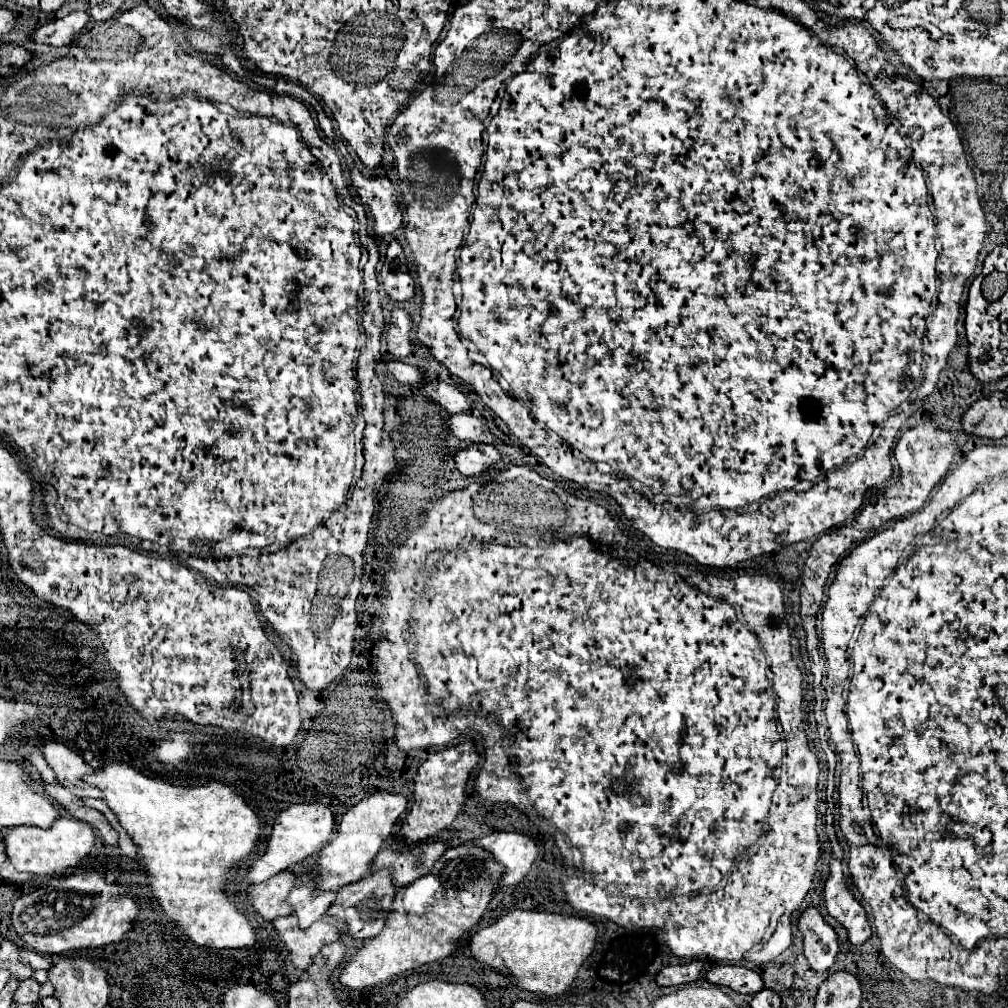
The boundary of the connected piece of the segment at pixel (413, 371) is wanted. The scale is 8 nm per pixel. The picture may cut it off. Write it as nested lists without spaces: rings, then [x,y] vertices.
[[[389,360],[389,362],[387,362],[387,372],[389,372],[395,380],[399,380],[401,384],[419,384],[419,382],[423,380],[421,372],[419,372],[415,366],[405,364],[405,362],[401,362],[401,360]]]

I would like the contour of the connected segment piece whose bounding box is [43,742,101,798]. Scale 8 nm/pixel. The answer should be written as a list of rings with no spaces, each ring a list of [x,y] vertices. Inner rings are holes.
[[[47,742],[43,744],[43,756],[53,768],[55,780],[61,786],[69,788],[77,798],[101,798],[101,792],[97,788],[81,782],[81,776],[91,774],[93,768],[89,768],[77,752],[69,750],[61,742]]]

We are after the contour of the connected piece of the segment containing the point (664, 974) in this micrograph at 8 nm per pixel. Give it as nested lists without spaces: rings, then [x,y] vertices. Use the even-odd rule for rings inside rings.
[[[693,960],[689,964],[681,966],[665,966],[657,976],[655,982],[659,986],[681,986],[681,984],[691,984],[695,982],[703,972],[703,962]]]

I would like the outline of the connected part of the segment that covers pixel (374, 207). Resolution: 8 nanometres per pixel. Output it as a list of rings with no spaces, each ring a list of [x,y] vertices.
[[[351,170],[351,188],[361,204],[369,206],[375,236],[389,236],[403,224],[393,184],[387,178],[365,178],[359,170]]]

